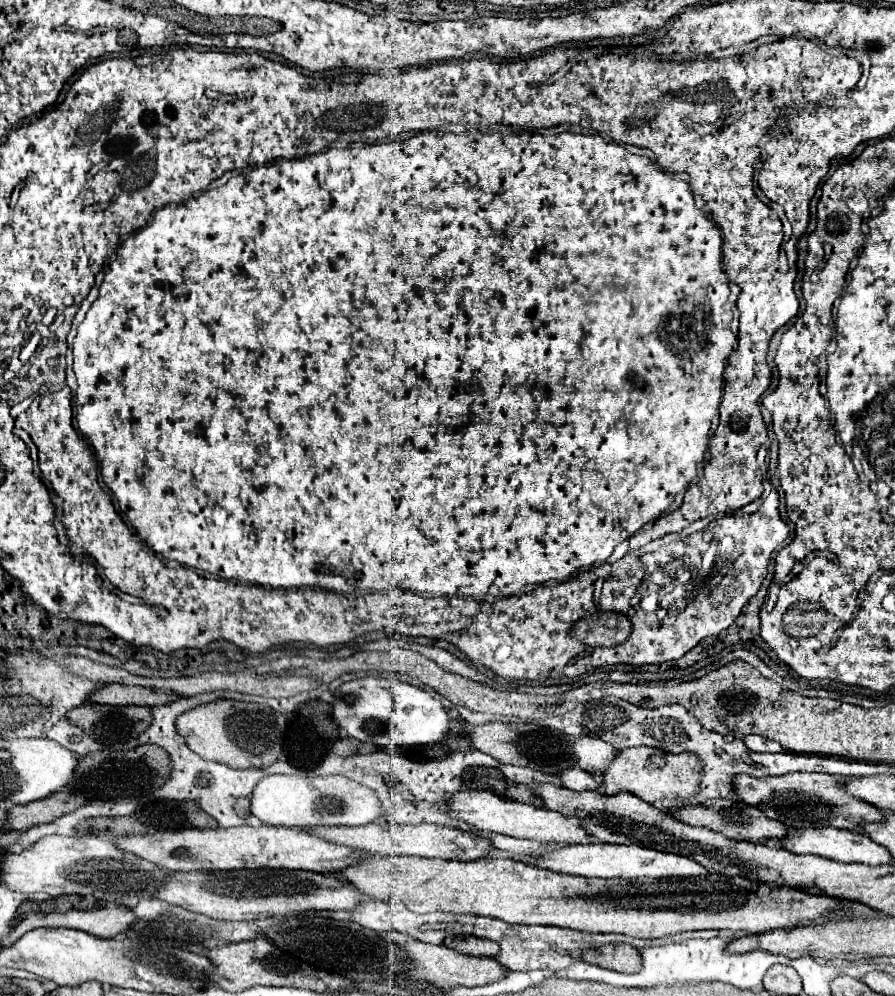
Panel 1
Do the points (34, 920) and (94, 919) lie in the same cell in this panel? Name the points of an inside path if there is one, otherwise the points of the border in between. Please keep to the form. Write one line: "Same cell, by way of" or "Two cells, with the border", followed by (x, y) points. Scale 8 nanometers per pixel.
Same cell, by way of (64, 921)

